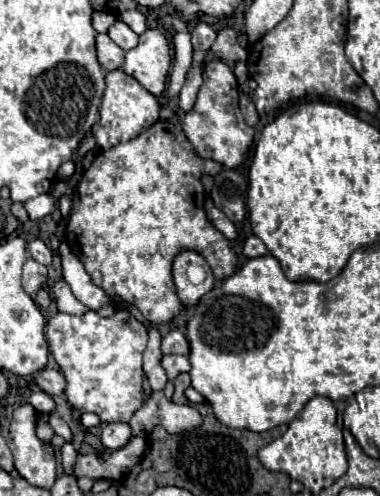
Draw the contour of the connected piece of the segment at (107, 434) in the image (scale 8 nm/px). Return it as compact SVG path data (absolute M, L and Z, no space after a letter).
M107 423L103 425L101 443L109 449L121 449L131 439L131 427L127 423Z

